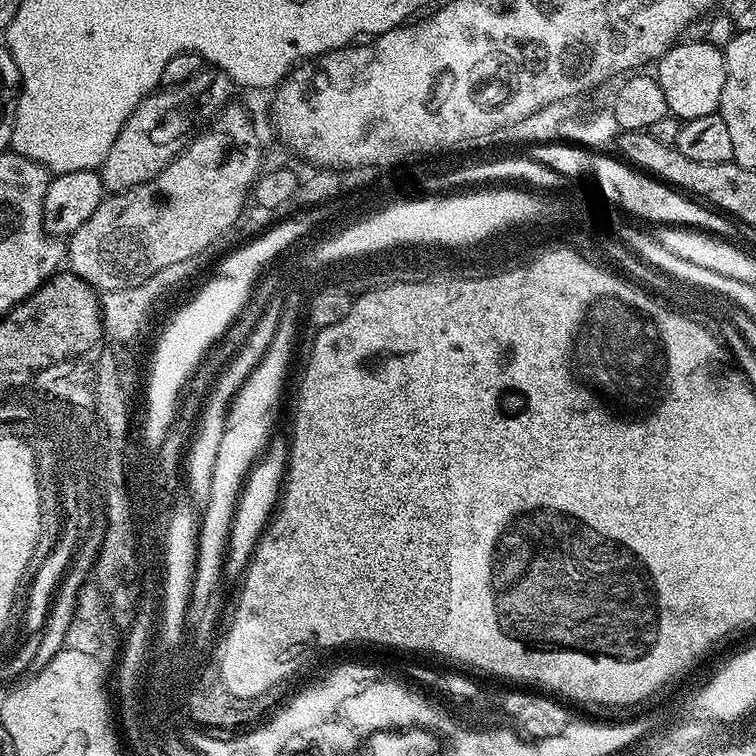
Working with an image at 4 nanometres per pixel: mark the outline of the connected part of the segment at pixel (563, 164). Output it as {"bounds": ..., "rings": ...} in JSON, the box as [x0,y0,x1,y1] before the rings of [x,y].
{"bounds":[526,142,741,242],"rings":[[[568,142],[533,143],[526,152],[526,156],[531,161],[547,171],[556,173],[558,176],[586,176],[593,178],[606,199],[644,220],[658,222],[657,224],[662,226],[691,227],[705,230],[716,235],[719,240],[736,242],[741,239],[739,237],[741,225],[733,222],[727,215],[680,192],[679,189],[673,188],[672,185],[638,171],[623,159],[617,157],[614,157],[614,159],[610,156],[604,156],[604,154]]]}

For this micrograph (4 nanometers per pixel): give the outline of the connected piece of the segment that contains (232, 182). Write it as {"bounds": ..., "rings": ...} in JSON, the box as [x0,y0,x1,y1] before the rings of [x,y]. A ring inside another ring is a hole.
{"bounds":[66,102,256,293],"rings":[[[232,102],[219,109],[218,115],[211,121],[213,124],[205,132],[197,131],[189,139],[188,143],[184,145],[184,151],[179,156],[175,156],[170,162],[170,166],[166,166],[166,170],[162,170],[153,180],[142,182],[125,192],[109,195],[100,201],[98,210],[94,210],[94,214],[90,214],[90,218],[86,218],[86,222],[82,222],[80,229],[77,232],[73,232],[67,241],[66,260],[70,265],[70,271],[75,276],[80,276],[89,286],[99,290],[101,293],[138,287],[139,284],[146,283],[152,275],[158,273],[158,270],[165,269],[166,266],[171,266],[183,260],[191,261],[193,259],[192,256],[206,251],[224,231],[227,230],[228,232],[233,227],[233,224],[239,218],[240,212],[249,203],[250,193],[253,191],[252,172],[256,172],[256,140],[252,140],[252,128],[248,128],[248,120],[244,120],[244,116],[240,116],[240,112],[236,112],[237,108],[238,106],[235,102]]]}

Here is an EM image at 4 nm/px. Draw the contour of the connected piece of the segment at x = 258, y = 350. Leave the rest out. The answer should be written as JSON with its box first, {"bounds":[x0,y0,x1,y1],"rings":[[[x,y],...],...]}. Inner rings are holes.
{"bounds":[182,305,282,496],"rings":[[[278,305],[266,310],[259,320],[258,326],[254,326],[254,334],[246,338],[246,346],[238,350],[238,354],[226,366],[226,370],[216,380],[216,385],[208,393],[203,401],[203,412],[200,415],[199,424],[196,426],[195,436],[193,436],[190,445],[187,447],[186,459],[182,464],[183,475],[188,475],[188,492],[192,496],[201,495],[202,482],[208,481],[214,474],[214,461],[218,454],[218,445],[222,443],[222,434],[226,434],[226,418],[228,417],[228,407],[232,405],[233,398],[240,393],[240,388],[250,378],[250,374],[262,362],[270,342],[274,342],[277,332],[280,331],[280,322],[282,313]]]}

